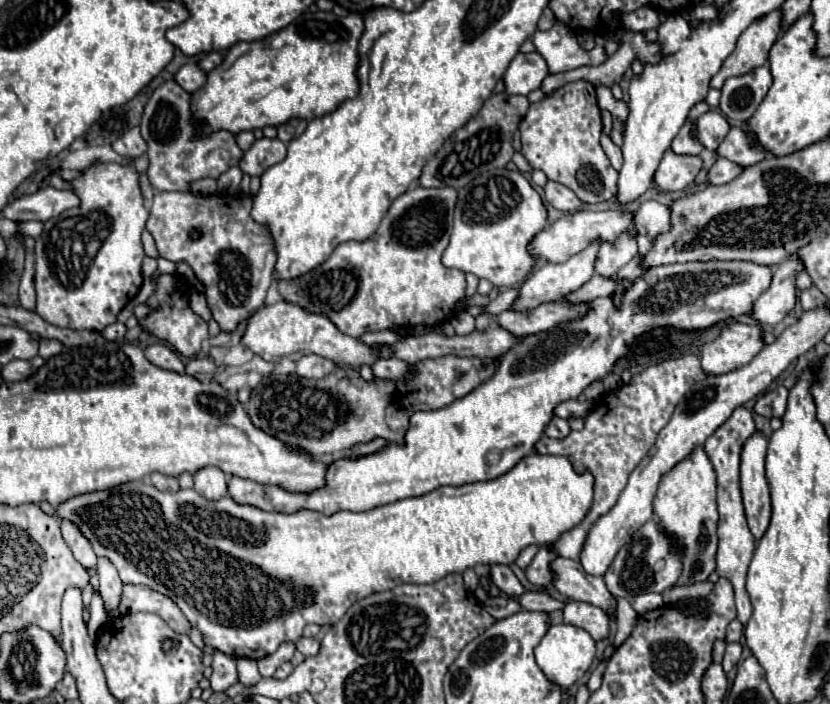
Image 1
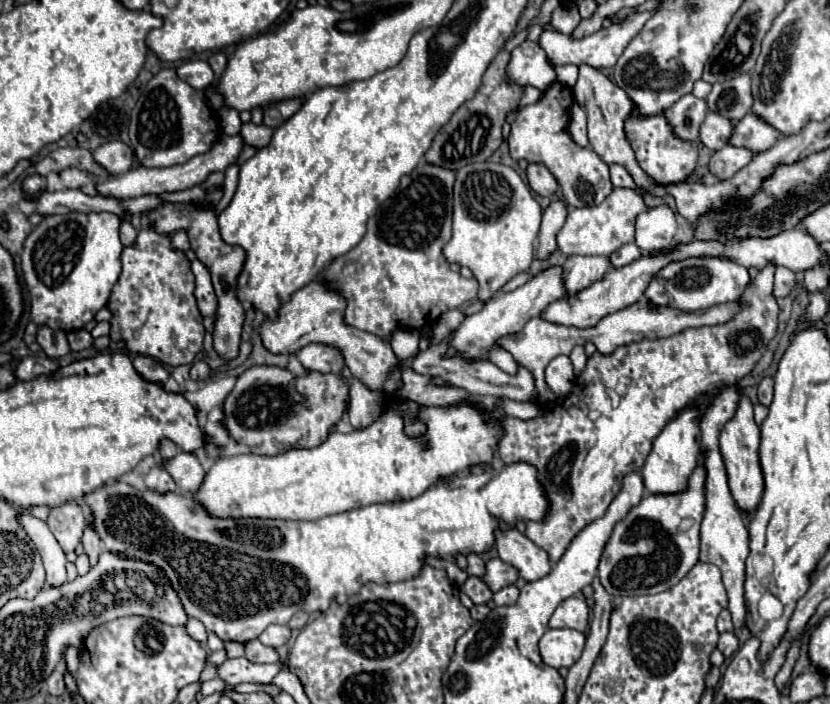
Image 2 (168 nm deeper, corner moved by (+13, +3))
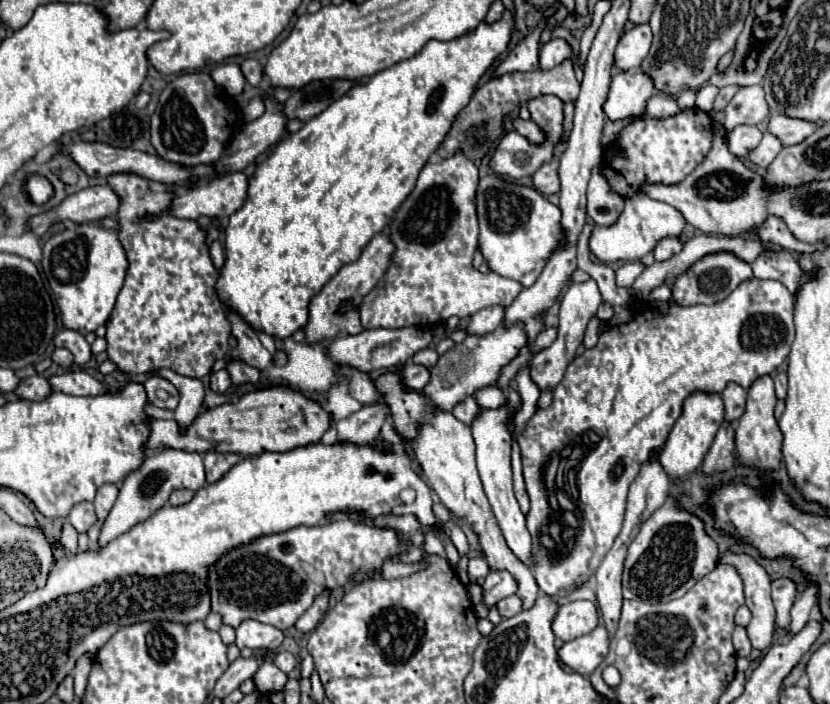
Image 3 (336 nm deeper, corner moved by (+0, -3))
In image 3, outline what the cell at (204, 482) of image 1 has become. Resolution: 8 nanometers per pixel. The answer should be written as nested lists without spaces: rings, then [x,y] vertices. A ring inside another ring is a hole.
[[[164,449],[156,455],[146,455],[142,465],[128,473],[126,479],[122,481],[118,499],[112,507],[112,511],[108,513],[100,539],[98,539],[98,547],[106,545],[108,541],[112,541],[114,537],[126,533],[128,529],[132,529],[134,525],[146,521],[148,517],[152,517],[162,505],[168,503],[168,497],[174,489],[190,489],[190,491],[198,491],[200,487],[206,485],[206,477],[204,477],[204,465],[202,465],[202,457],[198,453],[188,453],[188,451],[178,451],[178,449]]]

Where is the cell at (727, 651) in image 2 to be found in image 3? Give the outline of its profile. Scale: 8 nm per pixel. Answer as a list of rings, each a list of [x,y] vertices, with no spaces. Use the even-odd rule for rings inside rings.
[[[740,625],[734,631],[734,649],[736,649],[736,653],[740,657],[748,657],[750,651],[752,651],[752,645],[750,645],[750,639],[746,635],[746,629],[740,627]]]

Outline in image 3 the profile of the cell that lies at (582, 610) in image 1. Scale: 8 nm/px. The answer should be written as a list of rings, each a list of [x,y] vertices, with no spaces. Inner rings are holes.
[[[570,601],[558,607],[552,619],[552,633],[562,641],[572,641],[590,633],[598,625],[598,609],[592,601]]]

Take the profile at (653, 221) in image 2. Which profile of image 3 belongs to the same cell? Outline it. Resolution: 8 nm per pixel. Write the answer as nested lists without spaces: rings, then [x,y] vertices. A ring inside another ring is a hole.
[[[666,237],[656,245],[654,257],[656,257],[656,261],[668,261],[672,255],[676,255],[680,251],[682,251],[680,239],[678,237]]]

